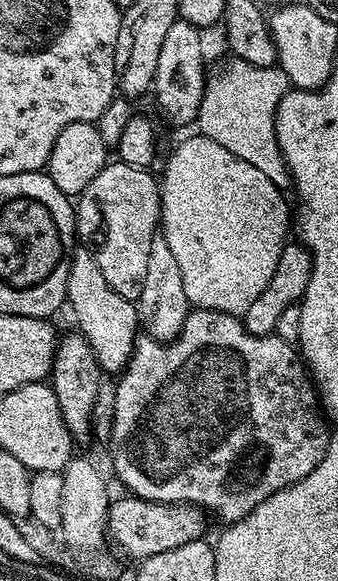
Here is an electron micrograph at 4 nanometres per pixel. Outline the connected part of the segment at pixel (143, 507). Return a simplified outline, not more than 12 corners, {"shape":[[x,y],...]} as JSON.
{"shape":[[122,495],[108,537],[135,562],[203,540],[208,514]]}

